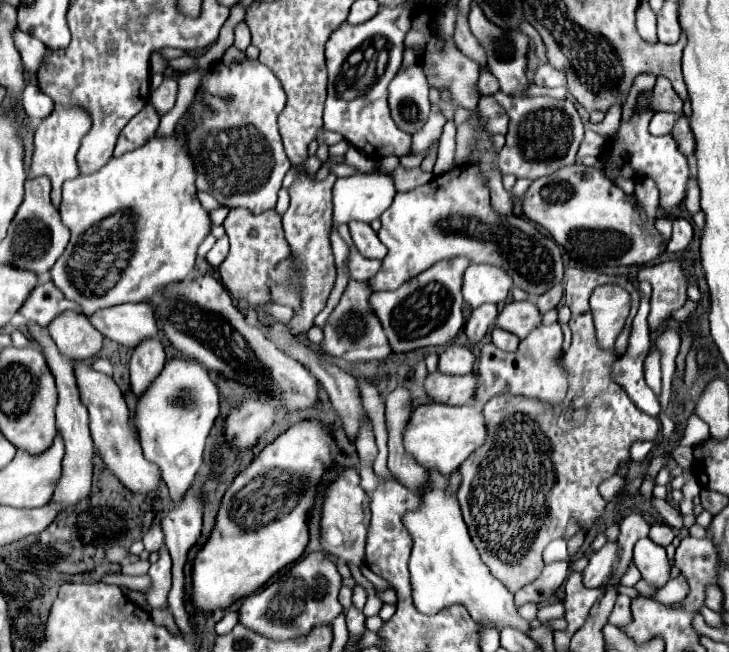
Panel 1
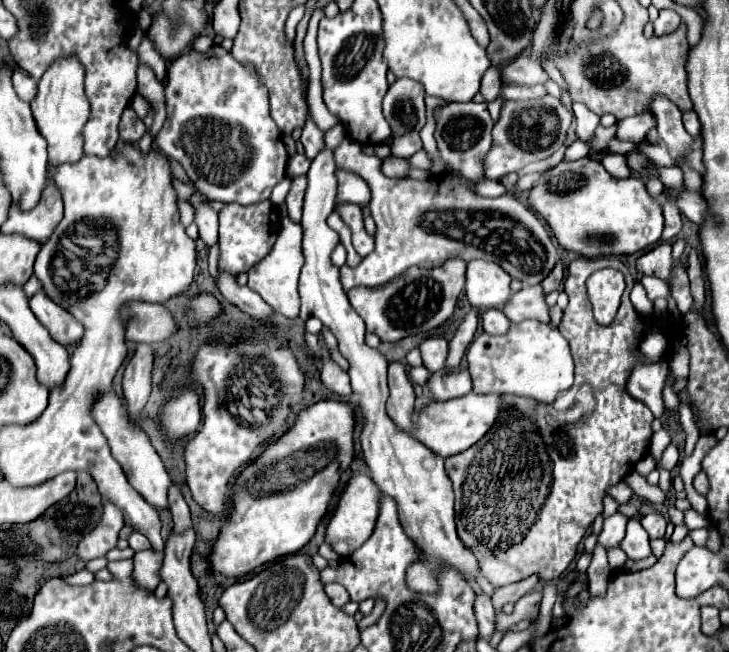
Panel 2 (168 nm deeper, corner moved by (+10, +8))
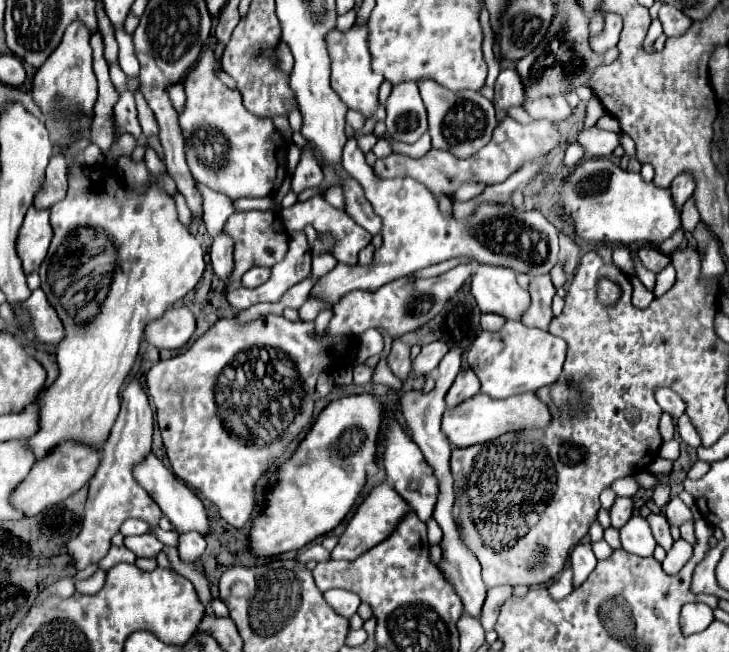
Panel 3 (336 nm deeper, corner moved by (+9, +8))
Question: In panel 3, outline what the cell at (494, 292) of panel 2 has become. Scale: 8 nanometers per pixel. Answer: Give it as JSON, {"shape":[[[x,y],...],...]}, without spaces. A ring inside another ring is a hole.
{"shape":[[[481,264],[473,274],[471,292],[481,312],[495,312],[505,320],[521,320],[531,304],[531,296],[523,290],[511,268]]]}

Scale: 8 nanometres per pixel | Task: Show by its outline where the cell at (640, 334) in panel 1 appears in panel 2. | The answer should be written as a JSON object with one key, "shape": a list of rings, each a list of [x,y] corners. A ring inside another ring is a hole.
{"shape":[[[658,362],[652,366],[636,364],[634,372],[630,372],[630,380],[626,386],[630,396],[644,402],[656,418],[660,418],[666,412],[662,402],[662,386],[666,372],[668,372],[668,362]]]}

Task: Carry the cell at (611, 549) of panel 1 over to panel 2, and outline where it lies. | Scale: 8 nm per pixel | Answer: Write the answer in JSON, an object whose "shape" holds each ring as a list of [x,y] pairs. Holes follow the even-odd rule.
{"shape":[[[620,512],[606,518],[604,526],[602,526],[602,532],[598,534],[598,544],[604,546],[606,550],[620,546],[622,538],[624,538],[624,532],[626,532],[626,522],[628,522],[628,518]]]}

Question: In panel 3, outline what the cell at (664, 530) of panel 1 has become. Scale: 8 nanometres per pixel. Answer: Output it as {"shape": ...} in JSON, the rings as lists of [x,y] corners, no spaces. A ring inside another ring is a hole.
{"shape":[[[649,514],[647,516],[647,522],[653,530],[653,536],[657,540],[659,546],[663,546],[665,550],[671,550],[673,546],[673,538],[671,538],[671,532],[669,532],[669,524],[667,524],[667,518],[663,514]]]}

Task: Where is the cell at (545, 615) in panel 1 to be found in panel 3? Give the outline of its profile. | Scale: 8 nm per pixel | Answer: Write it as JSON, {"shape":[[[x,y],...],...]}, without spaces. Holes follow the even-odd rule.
{"shape":[[[677,540],[673,548],[667,552],[667,558],[663,560],[663,570],[667,574],[677,574],[683,568],[683,564],[691,558],[691,554],[693,554],[691,544],[685,540]]]}

